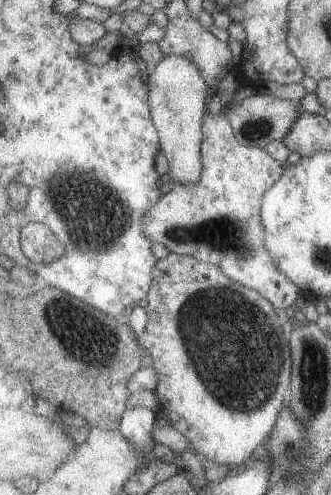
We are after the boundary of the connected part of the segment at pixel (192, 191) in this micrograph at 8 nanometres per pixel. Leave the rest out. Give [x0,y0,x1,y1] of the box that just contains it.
[145,104,305,310]

